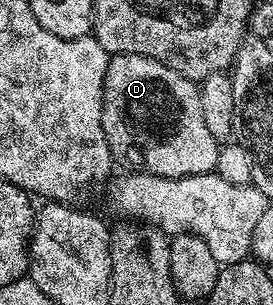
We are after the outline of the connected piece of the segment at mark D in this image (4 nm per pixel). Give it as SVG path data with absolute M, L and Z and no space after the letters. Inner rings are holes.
M120 52L108 59L103 83L103 129L112 157L118 163L120 160L121 163L128 164L128 169L165 178L206 176L215 172L221 144L205 127L205 114L201 114L196 81L186 80L184 76L177 74L177 70L165 66L160 60L128 52ZM133 136L167 136L167 140L157 140L143 150L133 150Z

